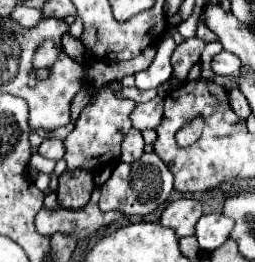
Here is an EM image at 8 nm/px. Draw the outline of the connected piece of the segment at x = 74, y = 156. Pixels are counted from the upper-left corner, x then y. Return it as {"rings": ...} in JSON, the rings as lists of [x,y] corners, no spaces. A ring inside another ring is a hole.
{"rings":[[[109,83],[109,85],[103,85],[103,87],[99,87],[99,95],[95,97],[95,101],[93,103],[89,103],[85,109],[83,109],[83,113],[79,115],[79,121],[75,123],[75,129],[67,135],[67,139],[65,139],[65,161],[67,161],[67,169],[91,169],[91,165],[95,165],[95,163],[107,163],[107,161],[111,161],[111,159],[117,159],[119,155],[121,155],[121,141],[123,141],[123,137],[127,135],[127,131],[131,129],[131,119],[129,119],[129,115],[131,115],[131,111],[133,111],[133,107],[135,107],[135,103],[133,101],[129,101],[129,99],[117,99],[115,97],[115,91],[117,89],[121,89],[121,85],[115,85],[115,83]],[[103,155],[107,155],[107,161],[89,161],[89,159],[95,159],[95,157],[103,157]]]}

